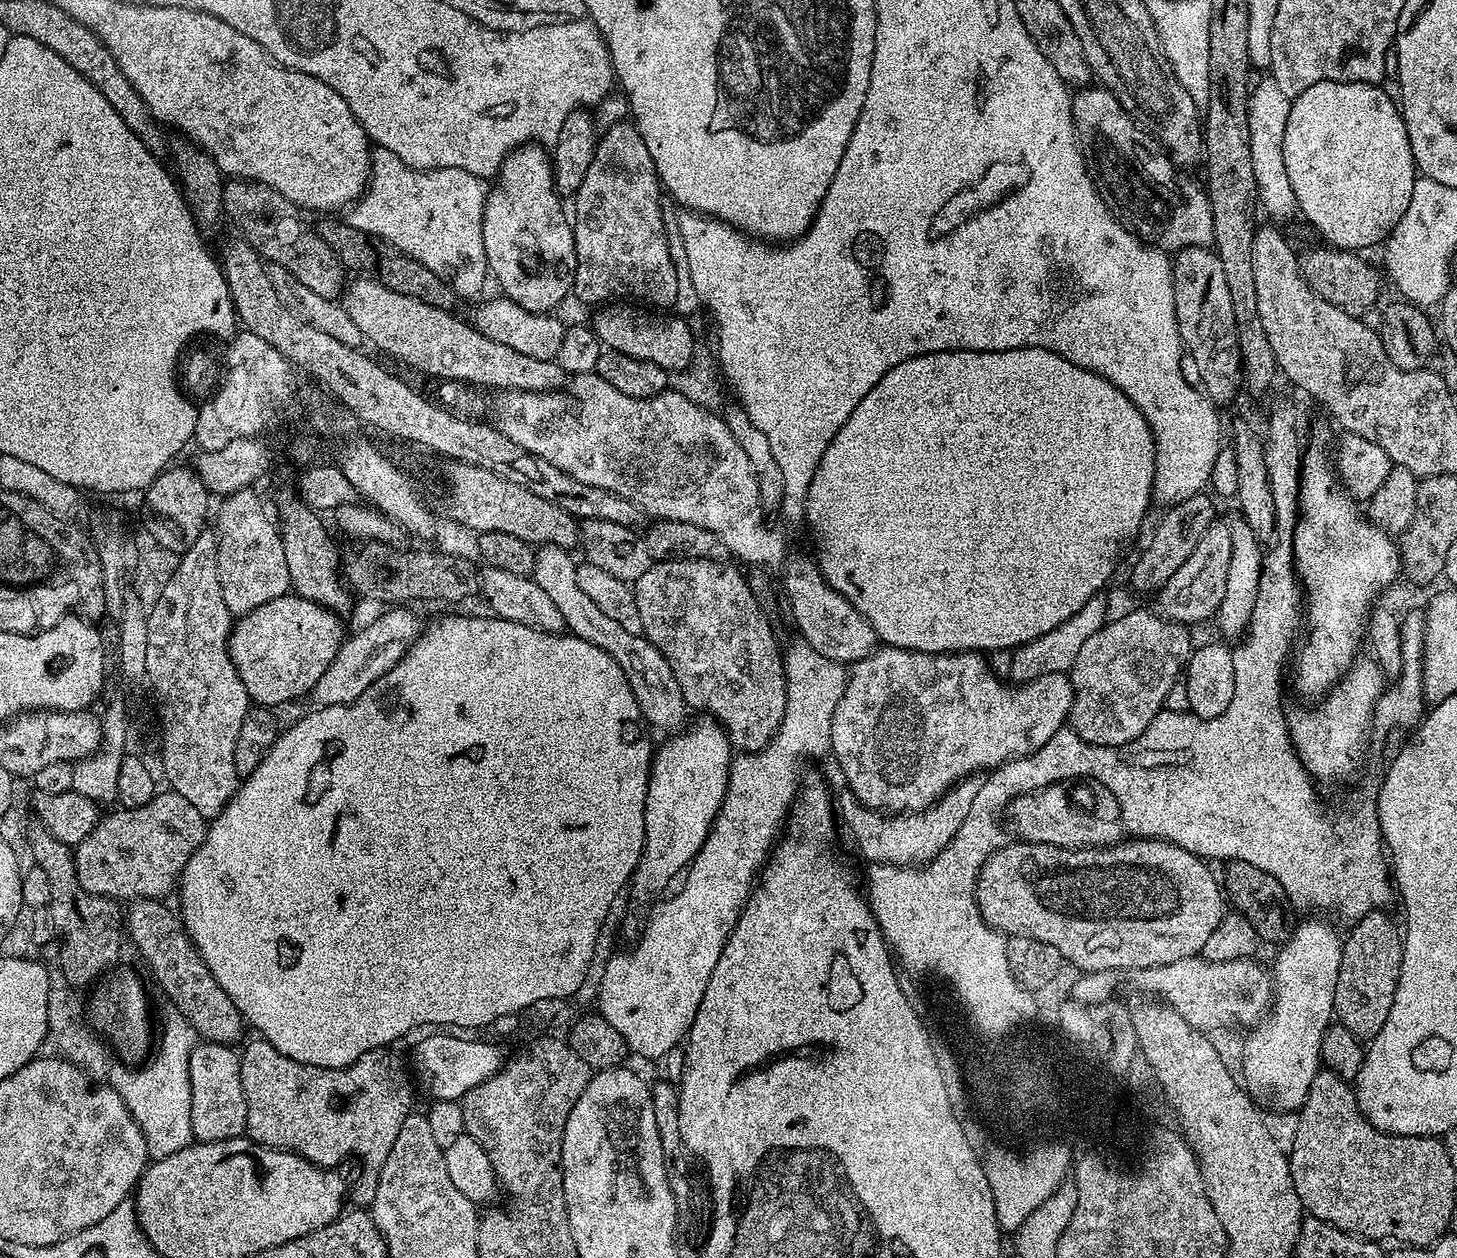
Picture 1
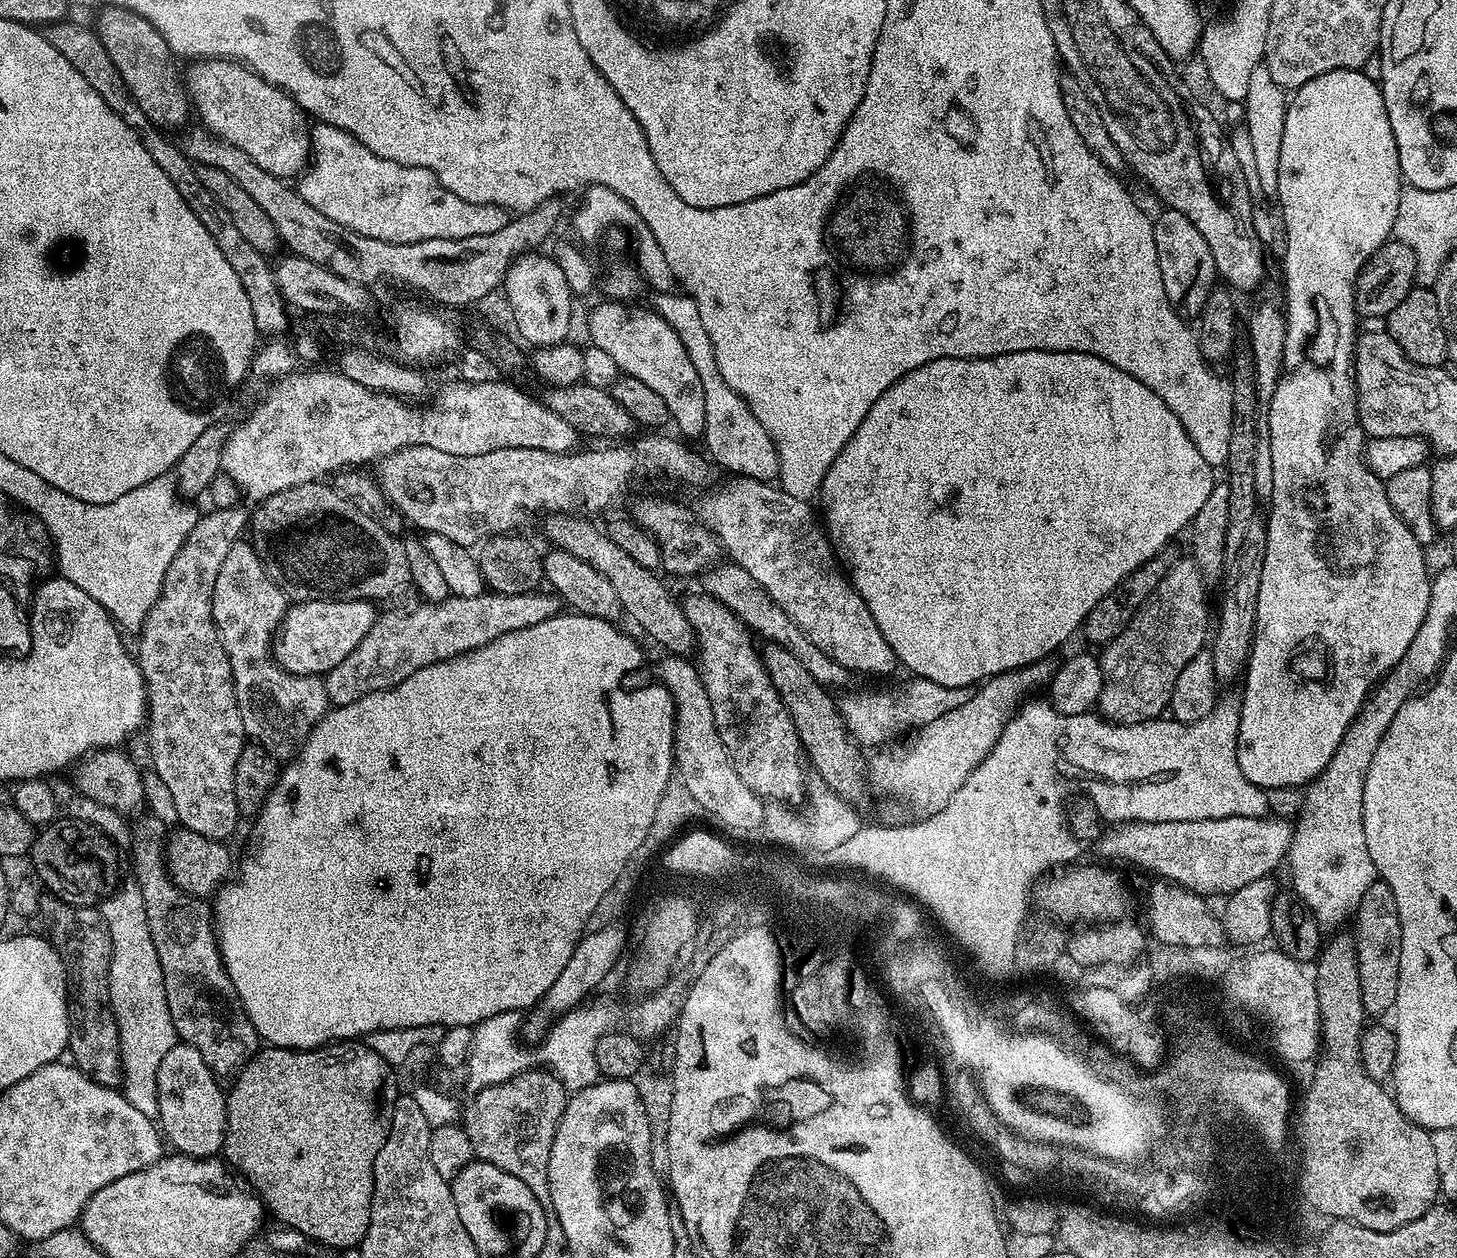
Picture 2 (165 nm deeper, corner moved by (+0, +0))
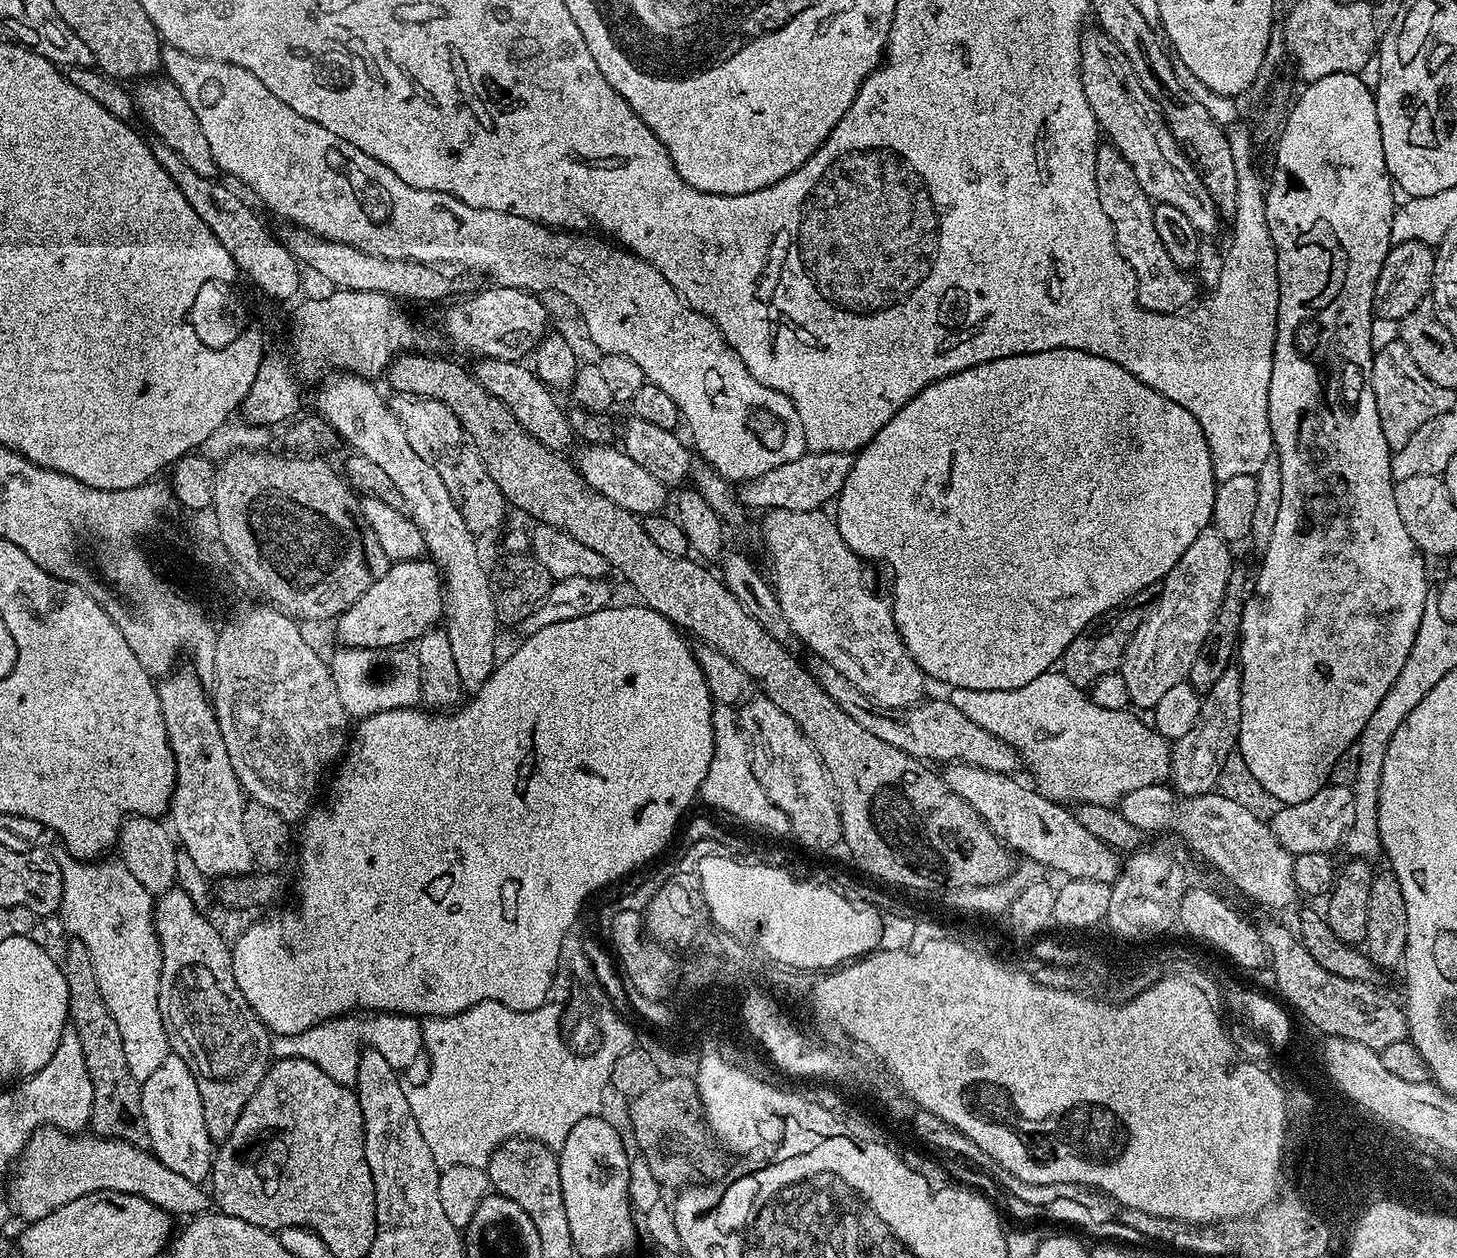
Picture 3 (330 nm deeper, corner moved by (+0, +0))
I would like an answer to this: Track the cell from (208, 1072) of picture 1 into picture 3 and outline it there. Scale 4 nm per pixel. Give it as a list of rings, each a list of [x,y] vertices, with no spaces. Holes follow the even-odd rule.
[[[169,1054],[154,1074],[145,1075],[140,1085],[144,1132],[151,1151],[174,1174],[182,1174],[191,1184],[200,1186],[212,1174],[214,1141],[206,1130],[206,1119],[202,1114],[202,1099],[198,1094],[195,1074],[182,1058]]]

